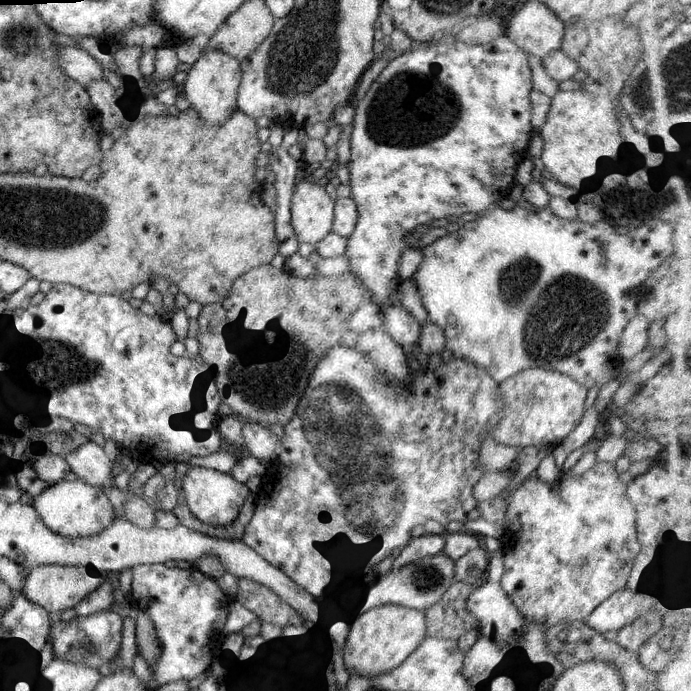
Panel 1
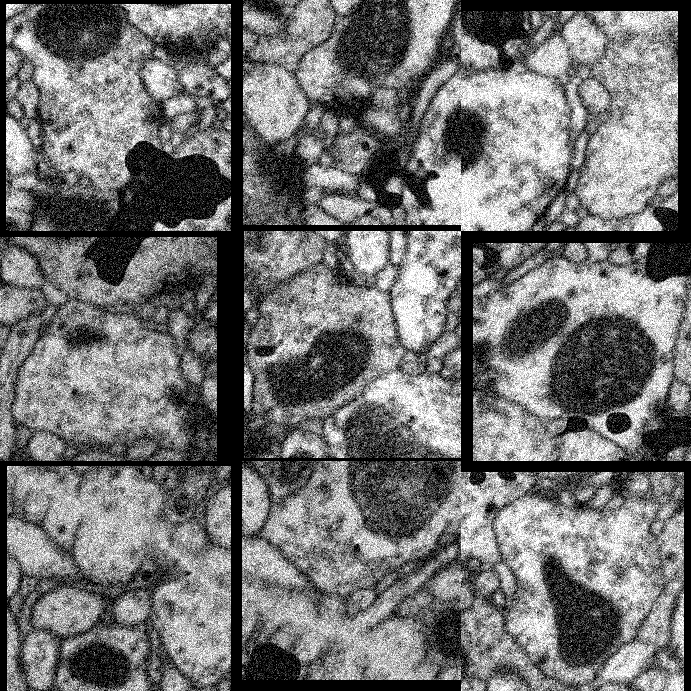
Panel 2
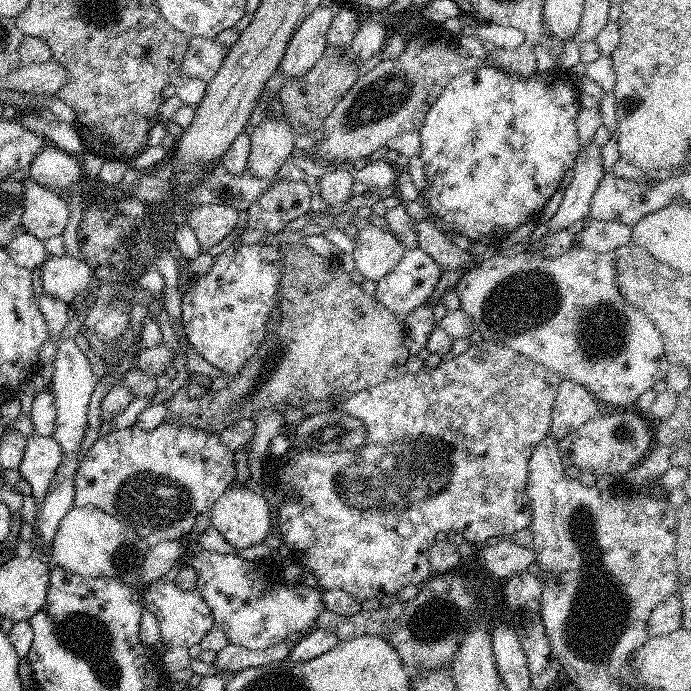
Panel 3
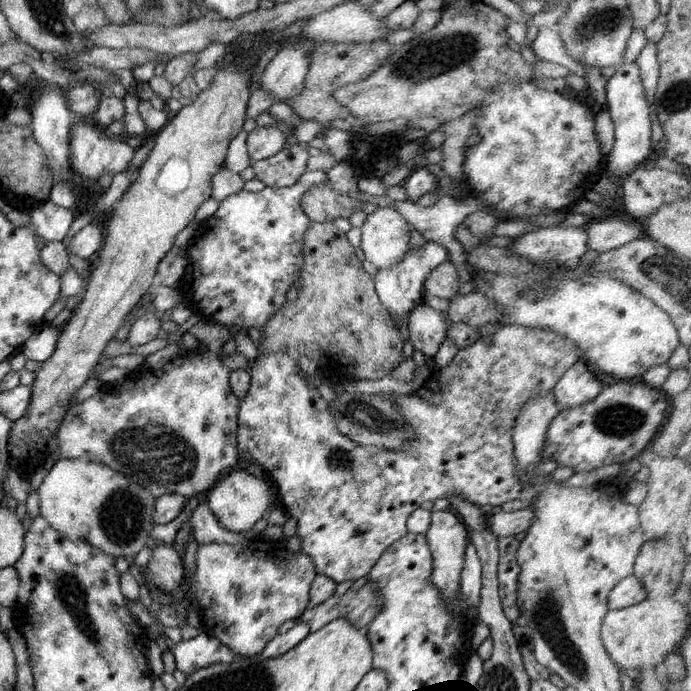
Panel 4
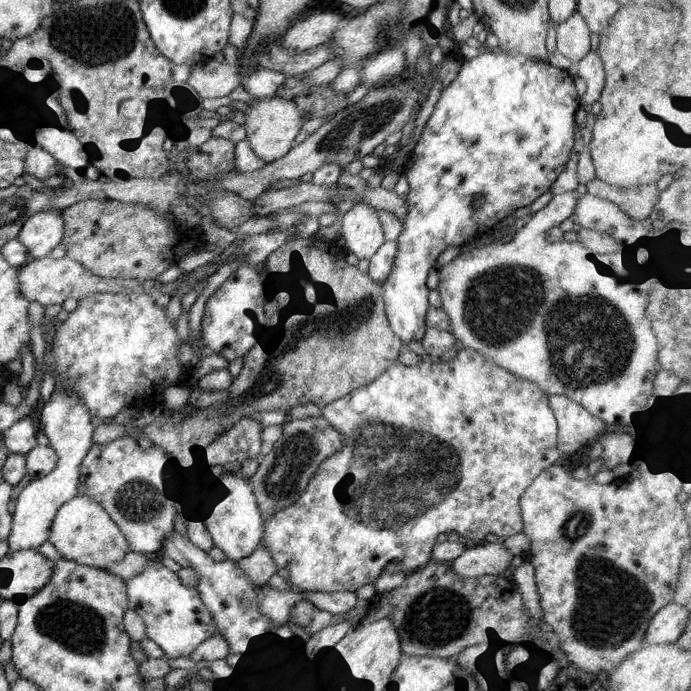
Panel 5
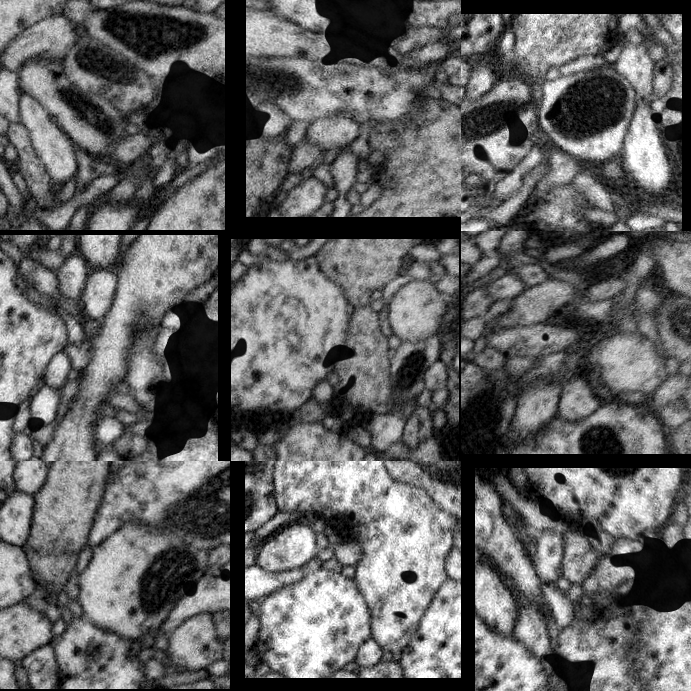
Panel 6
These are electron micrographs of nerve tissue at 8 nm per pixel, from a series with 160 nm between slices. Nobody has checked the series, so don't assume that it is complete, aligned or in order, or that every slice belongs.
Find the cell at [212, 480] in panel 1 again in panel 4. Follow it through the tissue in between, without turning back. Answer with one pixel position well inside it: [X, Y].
[239, 499]

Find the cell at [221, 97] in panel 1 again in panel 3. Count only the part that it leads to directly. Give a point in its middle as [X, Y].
[271, 142]

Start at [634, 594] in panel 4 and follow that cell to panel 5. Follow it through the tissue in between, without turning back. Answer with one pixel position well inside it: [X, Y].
[664, 628]

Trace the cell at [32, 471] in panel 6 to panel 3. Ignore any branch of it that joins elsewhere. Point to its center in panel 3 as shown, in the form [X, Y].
[42, 456]

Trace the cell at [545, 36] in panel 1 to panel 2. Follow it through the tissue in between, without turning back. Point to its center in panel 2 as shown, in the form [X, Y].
[586, 40]

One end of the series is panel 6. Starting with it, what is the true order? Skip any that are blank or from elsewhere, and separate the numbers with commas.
6, 4, 3, 5, 2, 1

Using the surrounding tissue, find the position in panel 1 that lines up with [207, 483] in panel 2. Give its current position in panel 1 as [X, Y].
[185, 469]

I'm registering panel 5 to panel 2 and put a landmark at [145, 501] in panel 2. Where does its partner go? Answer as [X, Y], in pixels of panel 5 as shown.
[142, 480]

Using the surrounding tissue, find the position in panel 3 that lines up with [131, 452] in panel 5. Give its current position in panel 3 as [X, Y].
[133, 449]

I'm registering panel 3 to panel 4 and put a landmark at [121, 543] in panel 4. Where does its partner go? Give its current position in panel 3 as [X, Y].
[135, 586]

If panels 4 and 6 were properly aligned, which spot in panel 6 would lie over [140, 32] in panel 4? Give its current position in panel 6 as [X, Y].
[158, 74]

